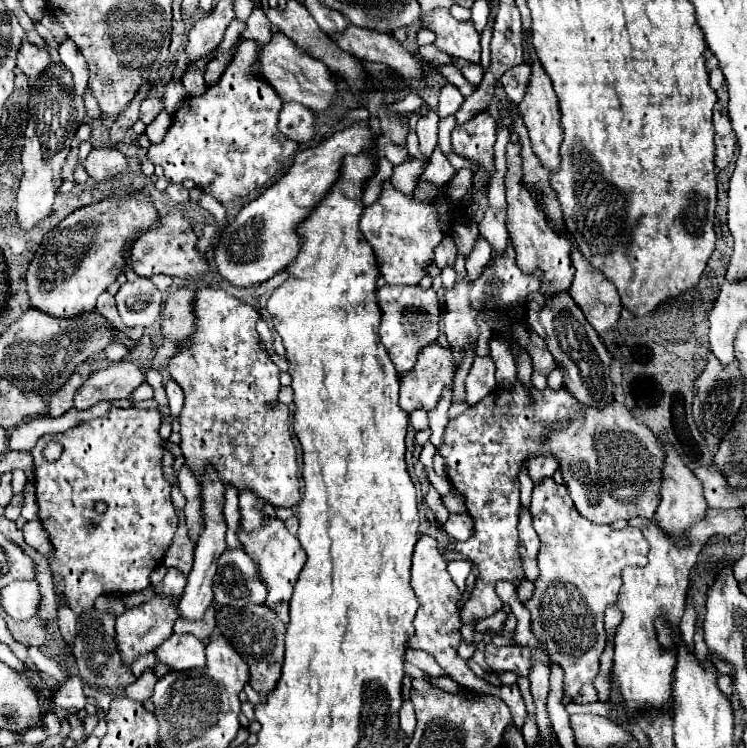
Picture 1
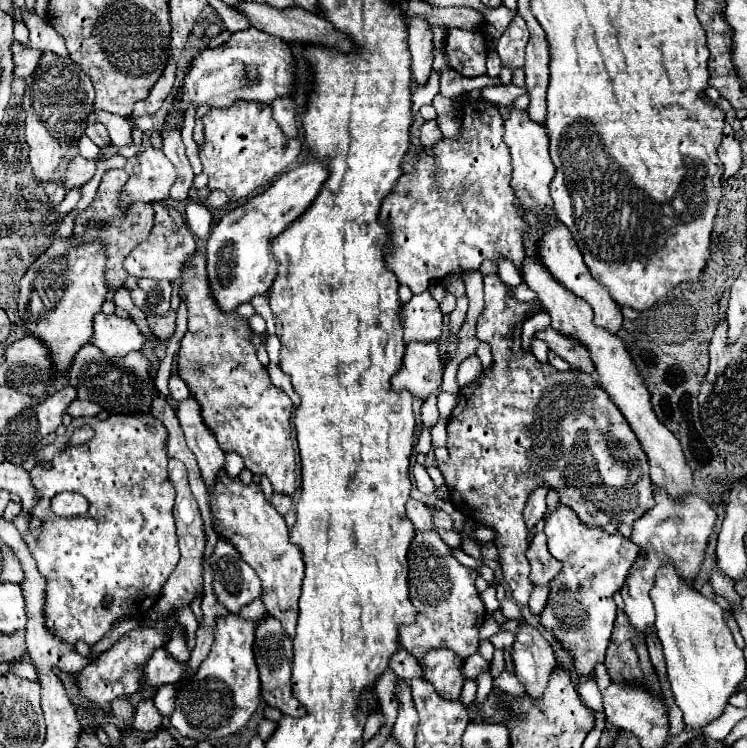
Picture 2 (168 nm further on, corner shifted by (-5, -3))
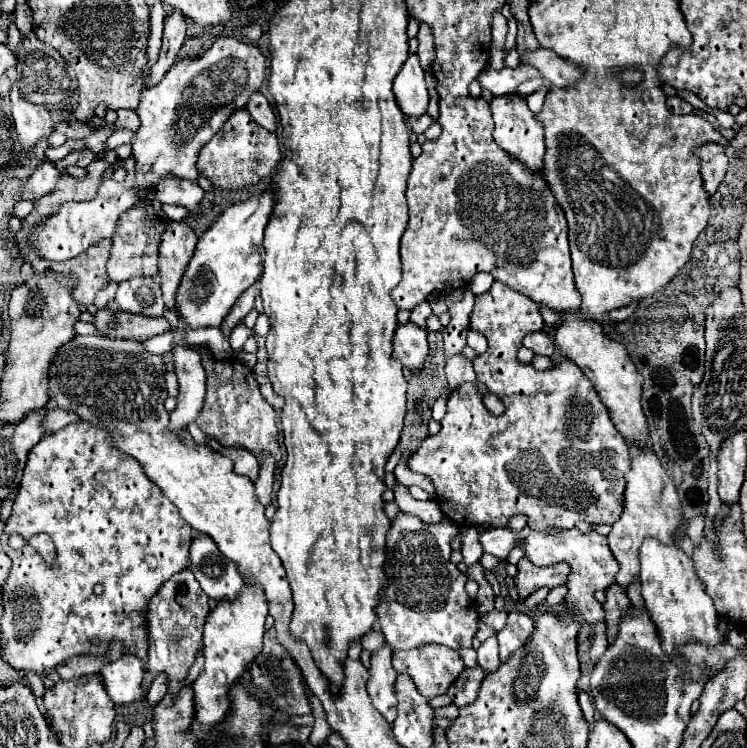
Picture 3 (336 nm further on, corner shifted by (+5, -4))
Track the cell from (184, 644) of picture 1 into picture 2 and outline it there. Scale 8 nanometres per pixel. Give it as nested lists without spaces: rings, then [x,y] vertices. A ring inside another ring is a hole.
[[[158,648],[148,664],[146,664],[146,678],[142,688],[158,688],[160,684],[178,684],[180,680],[184,680],[190,672],[190,664],[188,662],[180,662],[174,656],[170,656],[170,652],[166,648]]]

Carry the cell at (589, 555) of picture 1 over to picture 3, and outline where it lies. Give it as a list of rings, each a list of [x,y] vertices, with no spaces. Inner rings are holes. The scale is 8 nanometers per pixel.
[[[570,529],[570,531],[562,531],[562,533],[538,533],[538,531],[530,531],[530,535],[526,537],[526,547],[524,547],[524,555],[532,557],[532,563],[542,567],[542,565],[554,565],[554,563],[568,563],[572,565],[572,573],[568,577],[568,607],[576,609],[584,621],[590,623],[590,627],[594,627],[598,621],[604,619],[604,609],[602,605],[594,599],[594,591],[598,589],[606,589],[608,585],[614,583],[614,575],[618,573],[620,565],[614,561],[614,555],[610,553],[608,545],[606,545],[606,537],[598,535],[598,533],[580,533],[578,529]]]

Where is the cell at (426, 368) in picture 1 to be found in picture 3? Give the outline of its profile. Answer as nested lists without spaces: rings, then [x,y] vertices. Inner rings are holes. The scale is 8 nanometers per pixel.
[[[414,323],[398,325],[392,341],[394,341],[394,359],[402,361],[402,365],[412,371],[418,371],[428,355],[426,329]]]

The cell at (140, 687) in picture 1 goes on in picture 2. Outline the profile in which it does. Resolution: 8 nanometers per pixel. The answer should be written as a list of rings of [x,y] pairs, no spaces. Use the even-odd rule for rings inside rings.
[[[140,700],[140,704],[136,706],[136,712],[134,712],[132,726],[136,730],[150,732],[150,730],[158,728],[160,724],[162,724],[162,716],[160,716],[158,708],[154,706],[154,700]]]

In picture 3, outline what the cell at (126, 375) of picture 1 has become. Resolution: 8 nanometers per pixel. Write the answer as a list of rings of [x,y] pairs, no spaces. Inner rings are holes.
[[[50,407],[48,411],[46,411],[46,417],[44,417],[44,421],[42,421],[42,425],[48,429],[48,431],[60,431],[62,427],[66,427],[66,425],[70,425],[70,423],[74,423],[74,421],[78,421],[76,417],[74,417],[74,413],[70,413],[70,411],[64,411],[64,409],[58,409],[58,407]]]

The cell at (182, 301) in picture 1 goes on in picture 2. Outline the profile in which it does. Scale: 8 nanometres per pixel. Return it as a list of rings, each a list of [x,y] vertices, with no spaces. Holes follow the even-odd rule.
[[[168,310],[166,314],[160,314],[154,318],[150,316],[148,324],[160,340],[168,340],[174,336],[174,330],[176,330],[176,310]]]

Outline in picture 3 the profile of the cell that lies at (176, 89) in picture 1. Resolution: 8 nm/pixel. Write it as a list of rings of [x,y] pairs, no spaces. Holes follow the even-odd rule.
[[[170,179],[170,181],[166,181],[166,185],[162,185],[162,189],[158,189],[156,199],[160,203],[182,205],[188,209],[190,215],[198,215],[200,213],[200,201],[204,199],[204,189],[200,189],[198,183]]]

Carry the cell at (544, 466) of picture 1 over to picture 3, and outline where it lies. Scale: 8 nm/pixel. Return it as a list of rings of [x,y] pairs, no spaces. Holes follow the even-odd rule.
[[[508,527],[492,529],[492,533],[486,531],[486,533],[480,535],[484,551],[494,555],[494,557],[498,557],[498,559],[506,559],[508,557],[508,553],[514,547],[514,539],[516,539],[516,533],[512,533]]]

